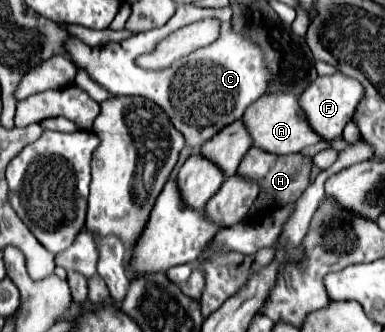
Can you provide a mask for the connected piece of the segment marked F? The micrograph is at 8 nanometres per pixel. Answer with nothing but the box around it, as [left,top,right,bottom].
[300,72,362,140]

